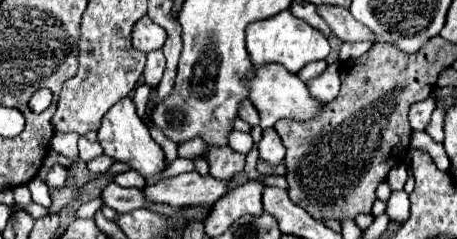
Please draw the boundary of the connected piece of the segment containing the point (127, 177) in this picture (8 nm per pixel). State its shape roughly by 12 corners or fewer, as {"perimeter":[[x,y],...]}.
{"perimeter":[[134,171],[114,177],[120,187],[142,187],[146,179]]}

